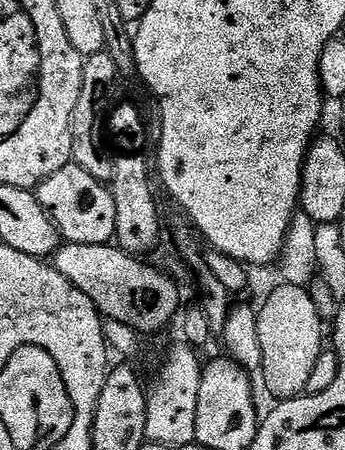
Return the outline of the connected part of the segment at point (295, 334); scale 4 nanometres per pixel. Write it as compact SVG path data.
M281 283L280 288L276 288L264 300L264 305L259 305L256 317L258 318L258 342L262 342L262 375L265 378L266 386L270 388L279 401L295 400L298 396L303 396L306 393L306 382L310 382L310 373L314 371L314 362L318 362L321 352L326 348L326 324L320 321L320 312L316 309L316 300L311 296L311 291L308 288L299 288L298 286L290 286L289 284Z

